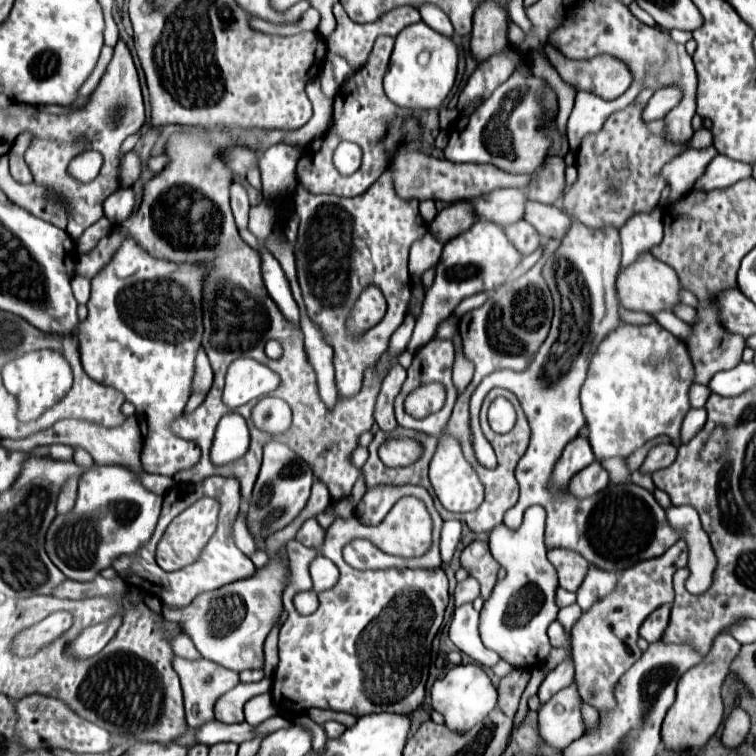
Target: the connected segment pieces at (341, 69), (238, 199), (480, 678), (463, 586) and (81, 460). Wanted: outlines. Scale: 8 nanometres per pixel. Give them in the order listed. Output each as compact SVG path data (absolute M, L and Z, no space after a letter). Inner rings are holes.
M329 57L329 61L333 63L333 69L335 69L335 79L337 79L337 83L343 83L351 73L353 73L353 69L351 69L351 65L345 61L345 59L341 59L341 57Z
M241 183L231 185L231 209L237 225L245 227L249 219L249 199L247 199L247 189Z
M457 665L457 667L449 667L445 677L433 683L431 701L433 701L433 709L445 717L445 725L461 733L471 729L475 723L479 723L497 705L497 689L493 687L491 679L479 665Z
M473 577L465 579L463 583L457 583L453 594L455 608L473 602L475 597L479 597L479 583Z
M77 447L75 449L75 457L73 457L73 461L77 463L77 465L81 465L81 469L89 469L89 467L93 467L93 457L85 451L85 449L81 449L81 447Z

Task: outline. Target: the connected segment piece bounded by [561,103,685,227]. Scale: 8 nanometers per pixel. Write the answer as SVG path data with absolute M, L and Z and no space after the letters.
M631 103L623 111L613 113L599 133L587 135L577 151L577 183L563 195L561 207L589 227L615 225L621 227L635 213L649 213L657 207L665 179L659 177L661 167L677 157L685 145L667 143L661 133L663 121L641 121L643 105Z

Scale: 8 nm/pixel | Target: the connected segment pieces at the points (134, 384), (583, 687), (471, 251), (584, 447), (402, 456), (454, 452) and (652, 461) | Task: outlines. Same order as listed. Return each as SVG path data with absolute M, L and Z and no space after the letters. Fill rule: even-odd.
M127 239L111 263L91 279L89 315L75 329L85 373L103 385L115 387L135 405L145 445L141 465L147 473L173 477L177 471L197 465L201 457L195 443L171 433L171 423L183 413L191 395L195 353L203 335L203 275L197 263L177 265L149 257L133 239Z
M679 539L661 557L641 561L629 569L617 573L617 589L609 597L595 601L571 629L571 645L575 659L575 683L579 695L585 703L593 705L597 711L613 709L615 697L613 687L639 657L641 649L635 645L639 639L639 627L653 609L673 603L673 573L687 565L687 543Z
M477 219L469 231L451 239L443 247L443 255L435 267L435 281L431 289L425 293L423 313L415 323L415 331L407 351L415 353L417 349L421 349L421 345L429 343L435 335L437 325L443 319L447 319L465 297L487 289L495 289L507 279L507 275L517 267L519 261L521 261L521 253L509 243L503 227L485 219Z
M581 437L573 439L563 449L563 455L557 459L557 465L553 469L553 493L557 493L557 495L565 493L569 479L575 473L579 473L583 467L591 465L593 461L595 461L595 457L593 457L591 445Z
M391 437L379 449L379 459L387 467L405 467L417 461L417 457L421 457L421 445L417 445L411 437Z
M445 437L439 441L439 447L431 459L431 467L429 467L429 479L433 485L435 495L439 497L441 505L447 511L453 513L465 513L465 511L473 511L481 505L483 501L483 485L477 477L477 473L473 471L473 467L465 461L459 443L453 437Z
M673 443L655 445L655 447L647 453L647 457L645 457L643 465L641 465L641 471L645 471L645 473L655 473L655 471L659 471L659 469L665 469L665 467L669 467L669 465L675 461L675 457L677 457L677 447L675 447Z

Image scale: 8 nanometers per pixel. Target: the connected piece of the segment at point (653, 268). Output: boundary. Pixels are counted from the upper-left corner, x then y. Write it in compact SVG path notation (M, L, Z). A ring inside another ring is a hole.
M645 253L641 261L633 261L633 265L627 265L617 275L617 297L621 301L621 307L625 309L645 311L645 313L673 309L673 305L679 303L679 291L681 291L681 283L677 273L663 261L655 259L651 253Z

